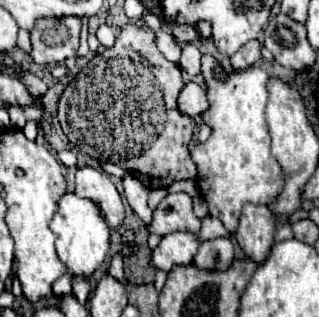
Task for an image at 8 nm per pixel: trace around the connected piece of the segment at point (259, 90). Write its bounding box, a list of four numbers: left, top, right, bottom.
[192,54,282,232]

